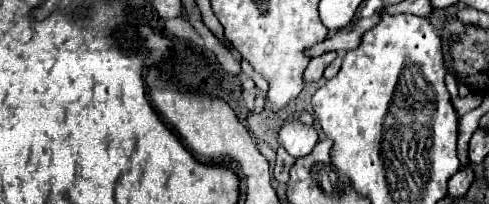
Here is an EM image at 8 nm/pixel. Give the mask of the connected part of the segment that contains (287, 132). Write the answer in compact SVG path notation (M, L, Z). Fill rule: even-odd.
M289 120L279 128L279 144L293 156L305 158L317 144L319 136L313 126L305 126L301 120Z

